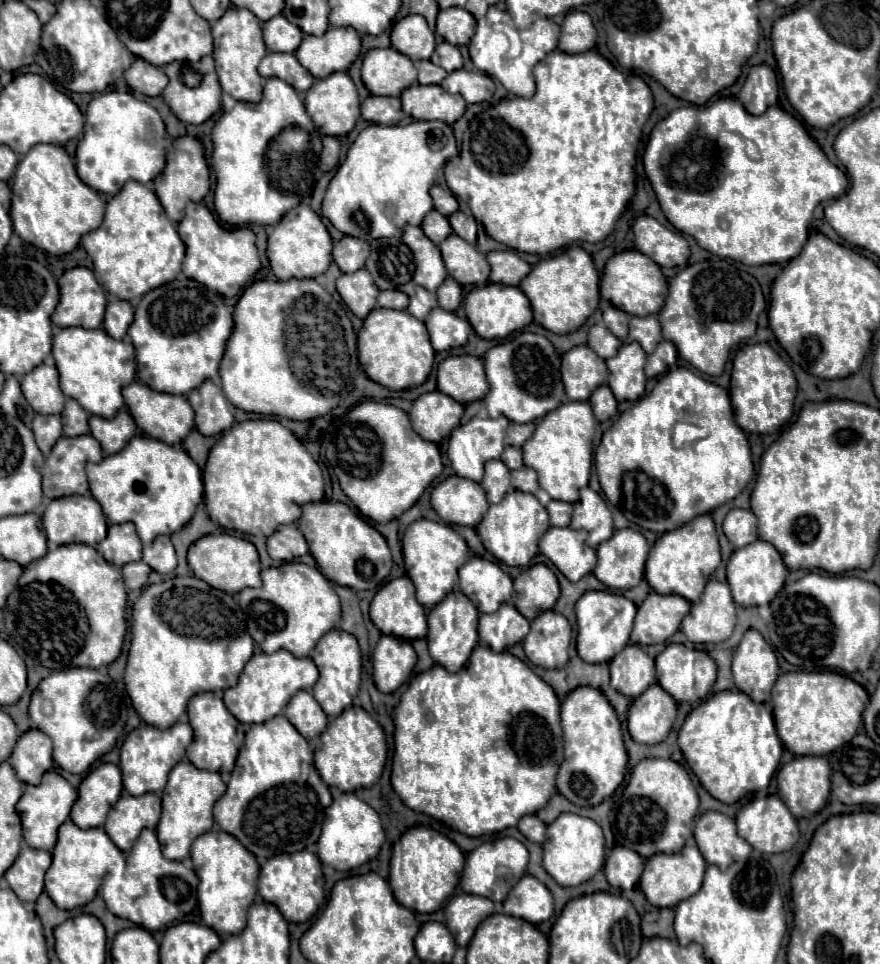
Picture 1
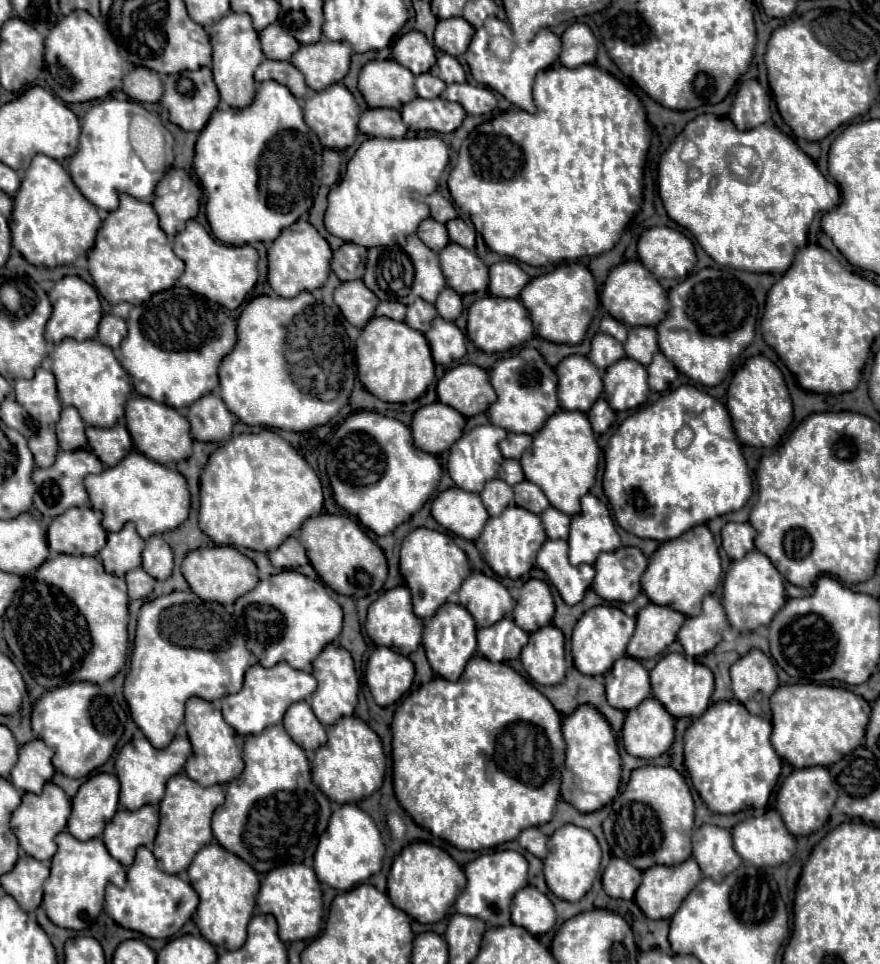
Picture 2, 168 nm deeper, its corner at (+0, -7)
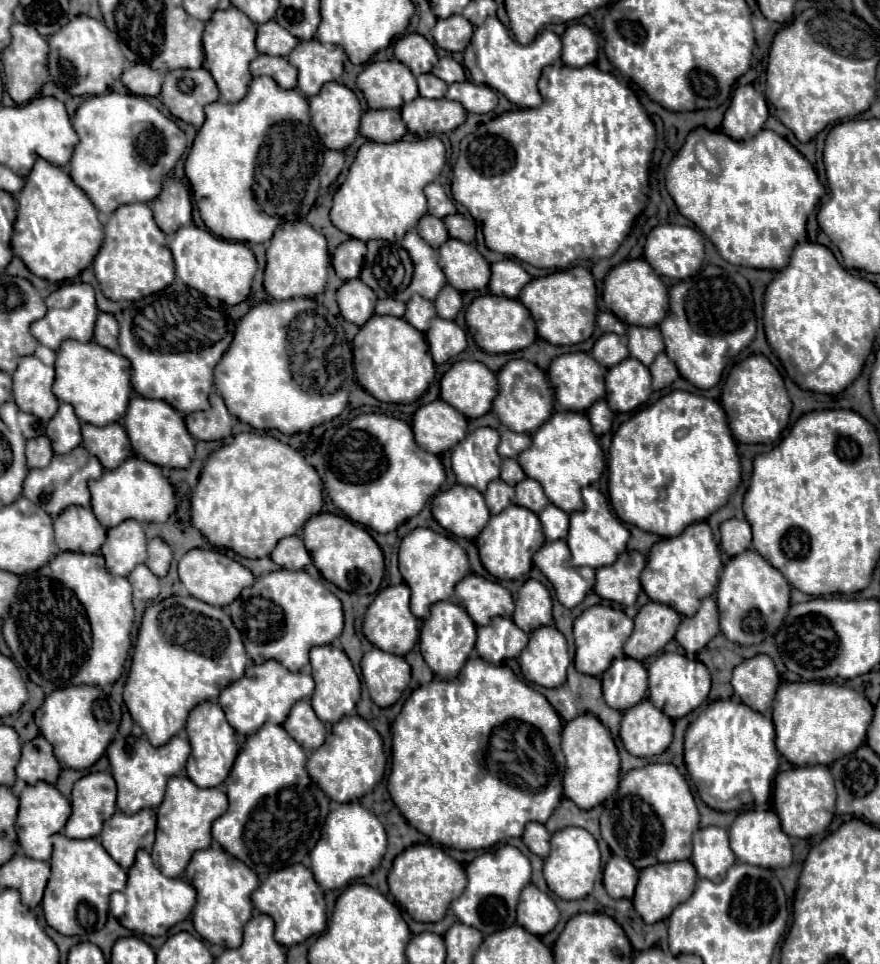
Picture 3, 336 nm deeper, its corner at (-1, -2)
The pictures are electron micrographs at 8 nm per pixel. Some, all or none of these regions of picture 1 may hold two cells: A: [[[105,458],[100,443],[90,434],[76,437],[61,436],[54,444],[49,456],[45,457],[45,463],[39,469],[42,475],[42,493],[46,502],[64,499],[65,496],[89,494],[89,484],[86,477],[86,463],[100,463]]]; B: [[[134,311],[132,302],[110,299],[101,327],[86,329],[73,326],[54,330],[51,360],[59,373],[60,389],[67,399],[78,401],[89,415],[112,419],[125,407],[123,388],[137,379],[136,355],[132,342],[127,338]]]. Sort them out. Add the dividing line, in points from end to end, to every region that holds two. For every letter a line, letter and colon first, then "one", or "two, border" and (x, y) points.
A: one
B: two, border (100, 327), (112, 338), (126, 338)

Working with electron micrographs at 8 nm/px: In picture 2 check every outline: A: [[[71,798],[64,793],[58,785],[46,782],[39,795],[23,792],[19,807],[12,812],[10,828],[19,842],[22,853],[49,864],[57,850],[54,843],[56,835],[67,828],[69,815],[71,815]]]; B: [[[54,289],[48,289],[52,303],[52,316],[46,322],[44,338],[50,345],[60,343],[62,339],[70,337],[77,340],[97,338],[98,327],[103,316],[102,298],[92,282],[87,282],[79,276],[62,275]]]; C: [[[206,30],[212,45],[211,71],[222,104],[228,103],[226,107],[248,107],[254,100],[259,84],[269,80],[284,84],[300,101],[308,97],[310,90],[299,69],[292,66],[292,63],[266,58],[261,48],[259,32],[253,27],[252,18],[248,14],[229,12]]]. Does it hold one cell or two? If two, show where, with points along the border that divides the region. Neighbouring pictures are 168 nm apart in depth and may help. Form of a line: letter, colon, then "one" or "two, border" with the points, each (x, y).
A: one
B: one
C: two, border (266, 58), (253, 73), (253, 79), (258, 84)

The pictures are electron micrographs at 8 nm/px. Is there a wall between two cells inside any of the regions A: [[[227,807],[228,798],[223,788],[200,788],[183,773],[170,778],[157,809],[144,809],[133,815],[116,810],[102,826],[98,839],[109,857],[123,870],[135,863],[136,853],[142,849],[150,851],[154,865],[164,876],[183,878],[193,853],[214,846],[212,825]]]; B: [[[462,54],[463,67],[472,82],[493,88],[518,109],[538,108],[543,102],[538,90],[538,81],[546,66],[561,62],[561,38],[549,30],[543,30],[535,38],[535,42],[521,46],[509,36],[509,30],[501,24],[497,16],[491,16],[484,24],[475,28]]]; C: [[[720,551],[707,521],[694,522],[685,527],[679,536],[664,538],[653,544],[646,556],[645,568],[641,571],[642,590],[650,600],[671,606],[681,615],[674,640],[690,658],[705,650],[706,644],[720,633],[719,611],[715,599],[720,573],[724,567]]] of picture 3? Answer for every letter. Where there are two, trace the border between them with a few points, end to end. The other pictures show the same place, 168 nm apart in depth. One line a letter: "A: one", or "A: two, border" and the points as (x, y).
A: two, border (155, 810), (155, 839), (150, 850)
B: one
C: two, border (714, 596), (705, 597), (693, 615), (682, 617)

